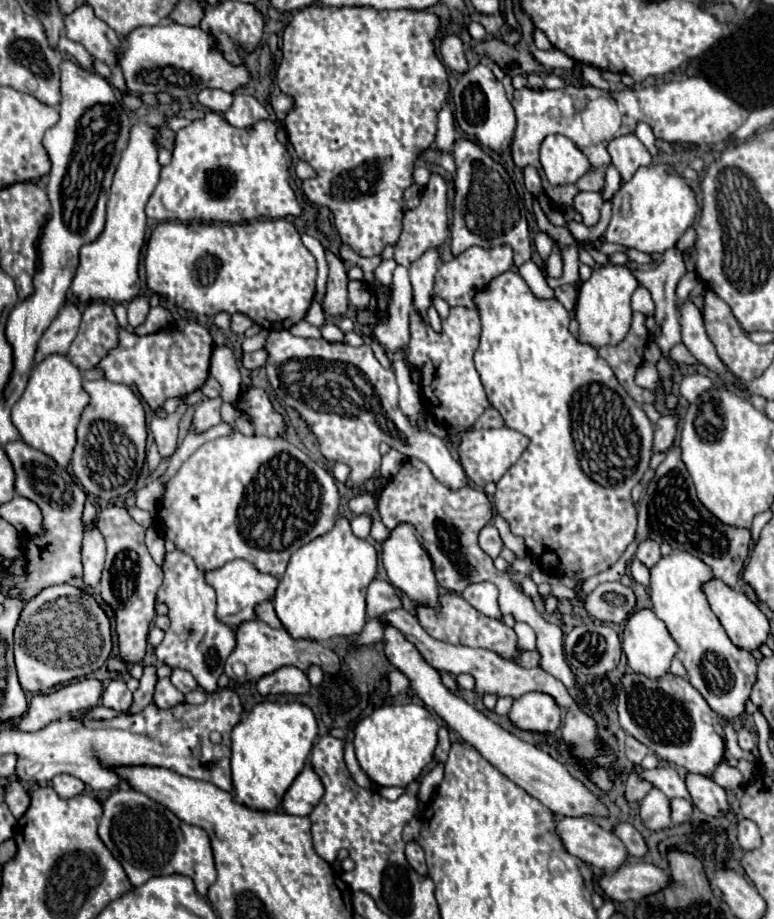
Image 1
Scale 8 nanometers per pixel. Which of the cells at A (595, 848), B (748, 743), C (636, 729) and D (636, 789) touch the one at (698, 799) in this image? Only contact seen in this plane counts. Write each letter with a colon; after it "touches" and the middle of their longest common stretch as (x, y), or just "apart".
A: apart
B: apart
C: touches (699, 774)
D: apart

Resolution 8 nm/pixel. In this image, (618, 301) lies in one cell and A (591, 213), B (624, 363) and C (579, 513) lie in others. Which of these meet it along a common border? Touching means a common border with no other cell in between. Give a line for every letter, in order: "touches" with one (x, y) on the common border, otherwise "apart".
A: apart
B: touches (622, 338)
C: touches (585, 342)

